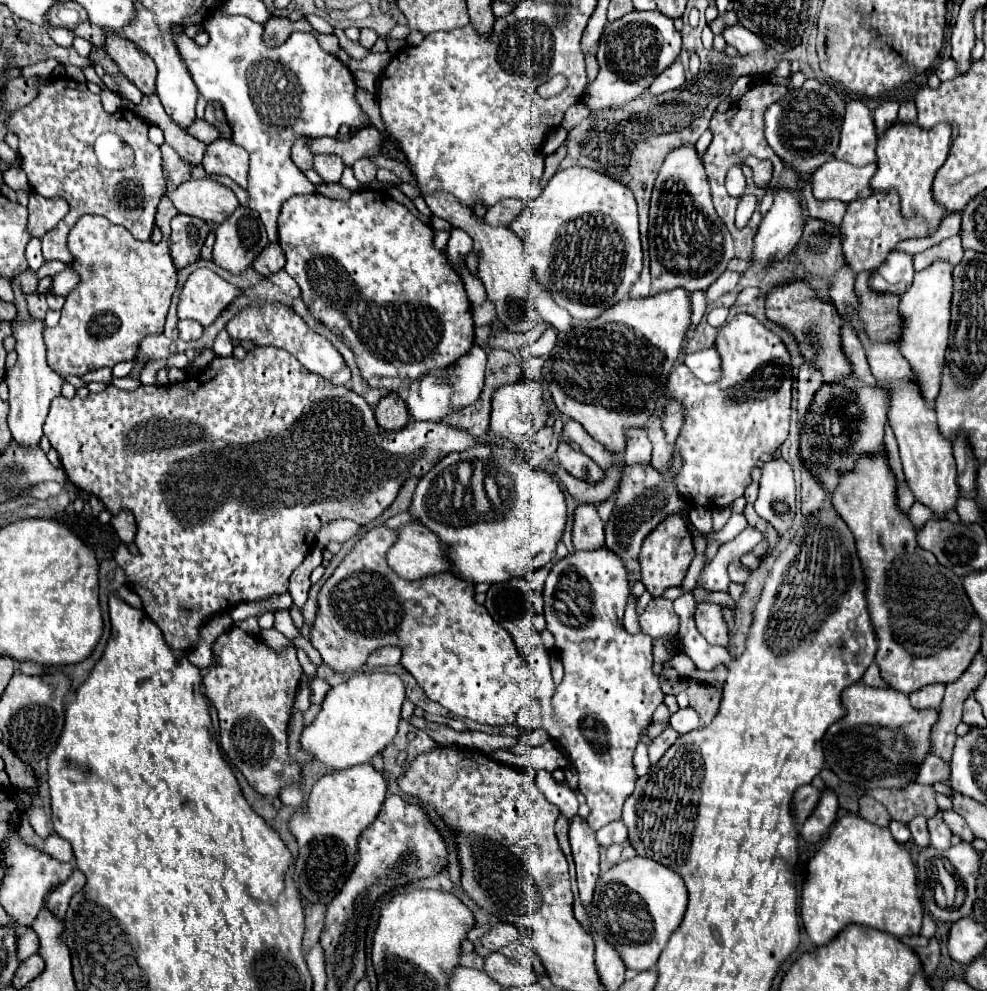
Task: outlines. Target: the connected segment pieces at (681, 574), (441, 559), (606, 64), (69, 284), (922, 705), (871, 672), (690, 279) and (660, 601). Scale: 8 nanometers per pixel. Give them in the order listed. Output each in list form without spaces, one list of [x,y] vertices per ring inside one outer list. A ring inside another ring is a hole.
[[[677,514],[667,516],[657,528],[653,528],[653,532],[647,534],[639,554],[641,578],[645,588],[651,592],[651,596],[663,596],[667,588],[681,586],[693,558],[695,558],[695,550],[693,550],[693,540],[687,524]]]
[[[409,522],[397,530],[397,540],[387,552],[387,562],[395,574],[407,580],[449,570],[443,544],[419,522]]]
[[[633,10],[627,16],[609,22],[601,34],[597,50],[599,76],[589,86],[589,96],[585,96],[585,104],[595,112],[631,104],[651,86],[651,82],[663,70],[667,70],[679,58],[679,54],[681,32],[675,28],[673,18],[661,14],[659,10]]]
[[[67,268],[67,270],[53,276],[53,284],[49,288],[49,294],[51,296],[67,296],[67,292],[71,292],[77,284],[79,284],[77,274]]]
[[[933,684],[929,688],[921,688],[921,692],[915,692],[909,698],[911,698],[911,706],[917,708],[917,710],[925,710],[925,708],[941,710],[943,694],[945,694],[945,686],[943,684]]]
[[[871,664],[871,666],[867,668],[867,672],[865,672],[865,676],[863,676],[863,682],[865,682],[867,686],[871,686],[871,688],[883,688],[883,686],[887,686],[887,684],[881,680],[881,676],[879,676],[877,664]]]
[[[681,146],[665,158],[651,196],[649,218],[649,254],[655,292],[677,286],[689,292],[707,290],[735,256],[733,238],[713,208],[703,162],[693,146]]]
[[[653,598],[639,616],[639,624],[651,638],[677,640],[679,636],[679,614],[675,612],[673,602],[665,598]]]

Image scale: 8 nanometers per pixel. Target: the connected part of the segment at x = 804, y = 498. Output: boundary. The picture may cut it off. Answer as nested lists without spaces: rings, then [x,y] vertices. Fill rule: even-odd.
[[[803,468],[803,488],[801,488],[801,512],[805,518],[819,512],[825,504],[825,492],[821,492],[821,484],[813,480],[813,476]]]

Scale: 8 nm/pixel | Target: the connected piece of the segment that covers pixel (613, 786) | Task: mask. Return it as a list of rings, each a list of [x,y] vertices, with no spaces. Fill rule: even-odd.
[[[601,546],[601,548],[595,548],[595,550],[577,550],[561,560],[557,560],[545,580],[545,588],[543,588],[543,600],[545,600],[545,620],[547,620],[547,630],[553,634],[555,638],[555,652],[559,652],[559,660],[563,662],[563,668],[565,668],[565,678],[563,682],[559,684],[559,688],[555,690],[555,696],[553,696],[553,720],[557,724],[557,728],[561,730],[561,738],[557,738],[557,744],[559,748],[565,748],[571,764],[577,768],[579,772],[579,790],[585,794],[587,798],[587,804],[591,808],[589,816],[587,816],[587,822],[593,830],[599,830],[603,828],[605,824],[613,822],[613,820],[619,820],[621,818],[621,806],[625,802],[627,796],[633,794],[635,790],[635,782],[637,782],[637,772],[635,772],[635,766],[633,766],[633,752],[635,752],[635,746],[637,742],[643,738],[643,732],[647,730],[647,726],[651,724],[651,716],[655,712],[655,708],[663,702],[663,692],[661,692],[661,686],[659,686],[659,680],[657,676],[653,674],[653,654],[651,654],[651,638],[631,638],[627,632],[625,632],[625,626],[623,626],[623,612],[625,612],[625,606],[627,606],[627,600],[629,600],[629,594],[631,594],[631,588],[629,588],[629,574],[627,574],[627,568],[625,564],[621,562],[621,558],[617,558],[615,552],[611,552],[607,546]]]

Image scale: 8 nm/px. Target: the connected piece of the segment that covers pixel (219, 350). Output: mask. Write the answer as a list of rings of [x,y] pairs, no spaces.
[[[221,330],[221,332],[217,334],[213,346],[215,346],[215,356],[231,356],[231,352],[233,352],[231,338],[229,338],[229,334],[227,334],[225,330]]]

